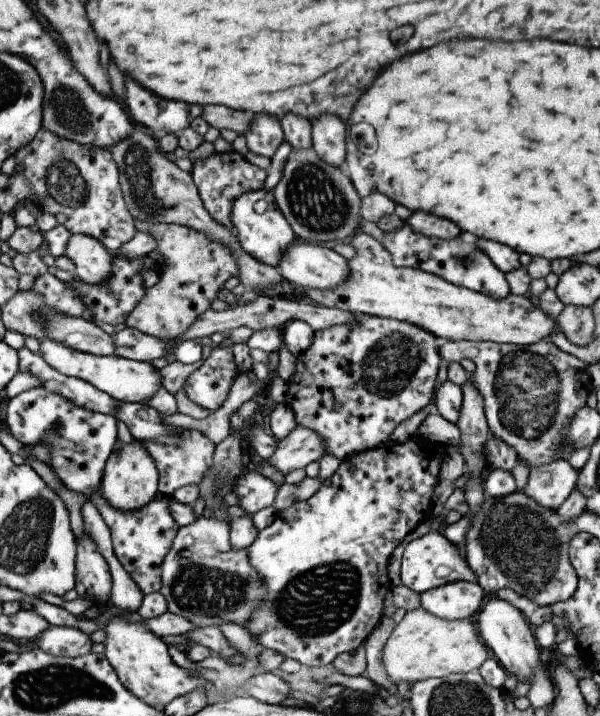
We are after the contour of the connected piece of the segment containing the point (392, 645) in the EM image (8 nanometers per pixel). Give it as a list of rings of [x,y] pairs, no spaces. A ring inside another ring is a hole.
[[[421,606],[406,611],[388,638],[382,654],[384,668],[397,685],[401,680],[412,683],[430,678],[467,673],[480,668],[491,656],[474,619],[447,621]]]

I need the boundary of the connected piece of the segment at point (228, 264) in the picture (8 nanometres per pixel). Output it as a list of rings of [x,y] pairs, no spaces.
[[[138,219],[134,220],[137,232],[146,231],[157,238],[158,244],[154,251],[160,253],[163,256],[163,260],[157,263],[154,268],[161,274],[159,282],[146,291],[144,298],[134,307],[125,323],[128,327],[138,329],[144,334],[173,342],[200,314],[211,308],[211,304],[219,295],[222,287],[224,287],[224,282],[228,278],[232,278],[232,276],[239,276],[239,266],[233,252],[220,241],[212,240],[205,232],[174,223],[152,224]]]

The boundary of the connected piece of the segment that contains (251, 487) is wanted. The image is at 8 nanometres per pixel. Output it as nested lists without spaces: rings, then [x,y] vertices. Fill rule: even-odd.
[[[246,470],[245,474],[235,480],[232,492],[238,498],[237,505],[248,515],[253,515],[274,504],[278,489],[276,484],[262,474]]]

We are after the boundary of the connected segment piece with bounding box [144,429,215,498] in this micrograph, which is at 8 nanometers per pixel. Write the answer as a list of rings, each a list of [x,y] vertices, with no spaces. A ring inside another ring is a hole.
[[[178,429],[183,436],[181,445],[161,445],[158,443],[144,442],[150,456],[155,460],[158,472],[158,490],[162,496],[172,498],[174,491],[186,485],[199,485],[204,480],[204,475],[212,468],[215,444],[197,430]]]

